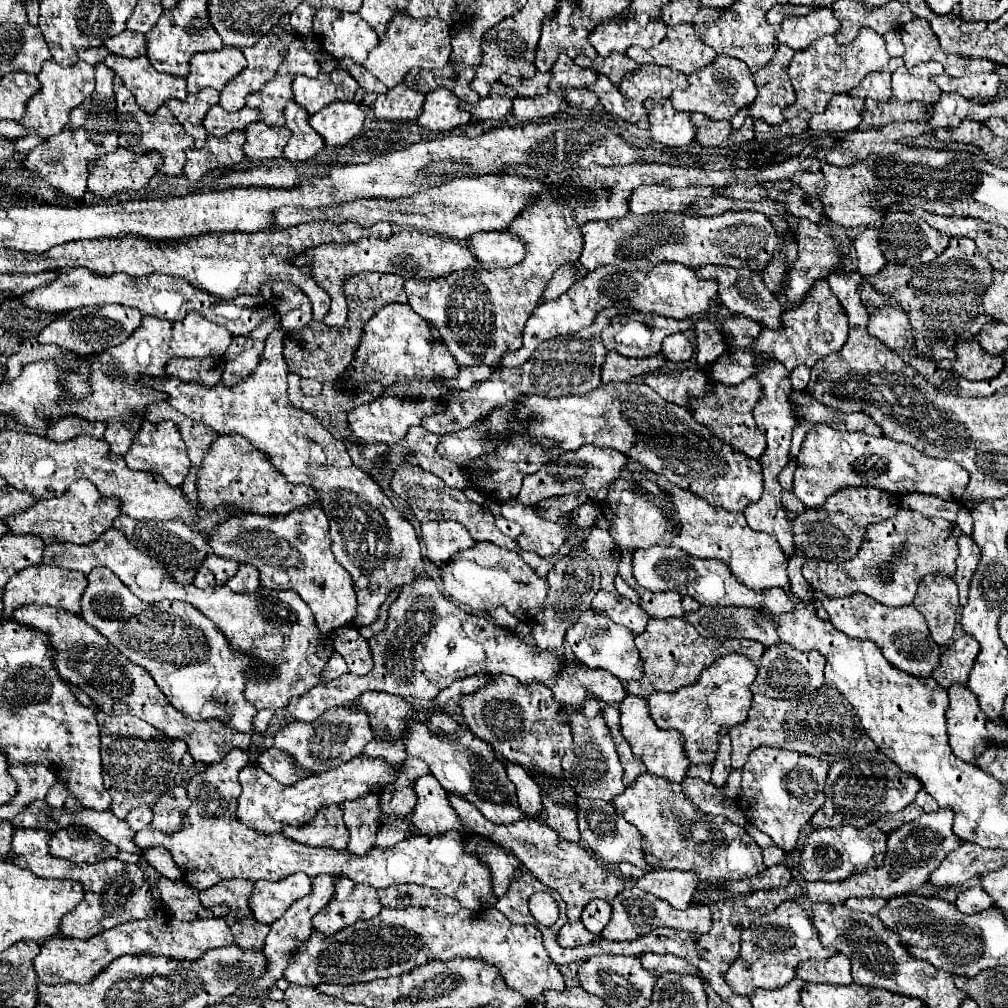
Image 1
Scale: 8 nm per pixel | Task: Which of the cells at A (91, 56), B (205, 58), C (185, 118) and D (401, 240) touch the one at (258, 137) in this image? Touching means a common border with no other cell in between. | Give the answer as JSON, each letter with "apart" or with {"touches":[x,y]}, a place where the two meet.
{"A":"apart","B":"apart","C":"apart","D":"apart"}

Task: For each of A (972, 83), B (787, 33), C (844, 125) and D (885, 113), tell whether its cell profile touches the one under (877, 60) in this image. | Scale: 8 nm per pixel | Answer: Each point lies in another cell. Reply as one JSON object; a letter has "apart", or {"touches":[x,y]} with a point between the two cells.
{"A":"apart","B":{"touches":[815,41]},"C":{"touches":[828,102]},"D":"apart"}

